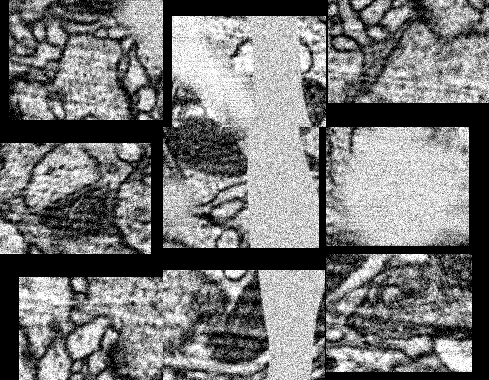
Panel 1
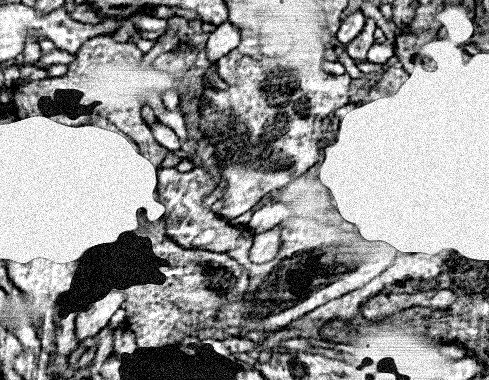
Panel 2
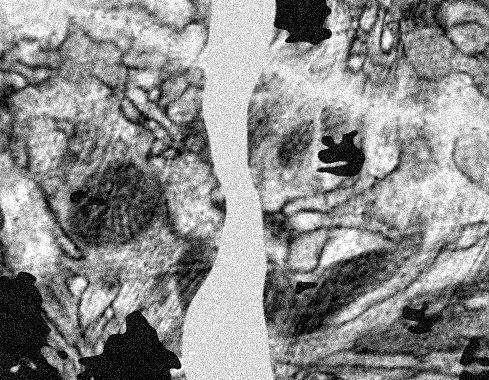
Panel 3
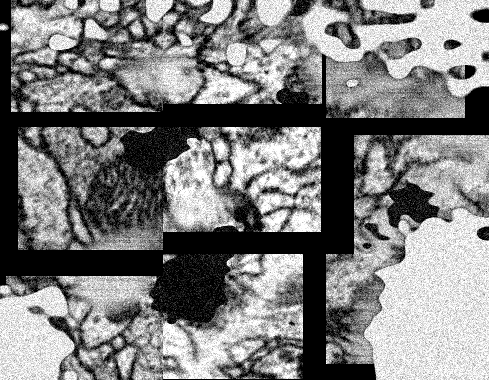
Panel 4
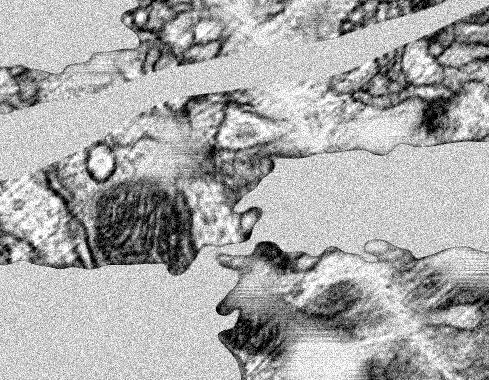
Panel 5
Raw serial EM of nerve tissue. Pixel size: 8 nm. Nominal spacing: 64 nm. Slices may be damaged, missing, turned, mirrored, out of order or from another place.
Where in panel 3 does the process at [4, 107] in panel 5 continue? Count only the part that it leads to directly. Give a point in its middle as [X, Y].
[32, 249]

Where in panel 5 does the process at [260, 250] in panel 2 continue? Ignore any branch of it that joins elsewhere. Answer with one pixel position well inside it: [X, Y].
[305, 262]

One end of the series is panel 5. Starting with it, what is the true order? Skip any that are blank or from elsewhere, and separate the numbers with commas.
5, 4, 3, 2, 1

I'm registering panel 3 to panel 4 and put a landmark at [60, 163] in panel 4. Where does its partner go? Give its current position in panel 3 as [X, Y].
[43, 179]

